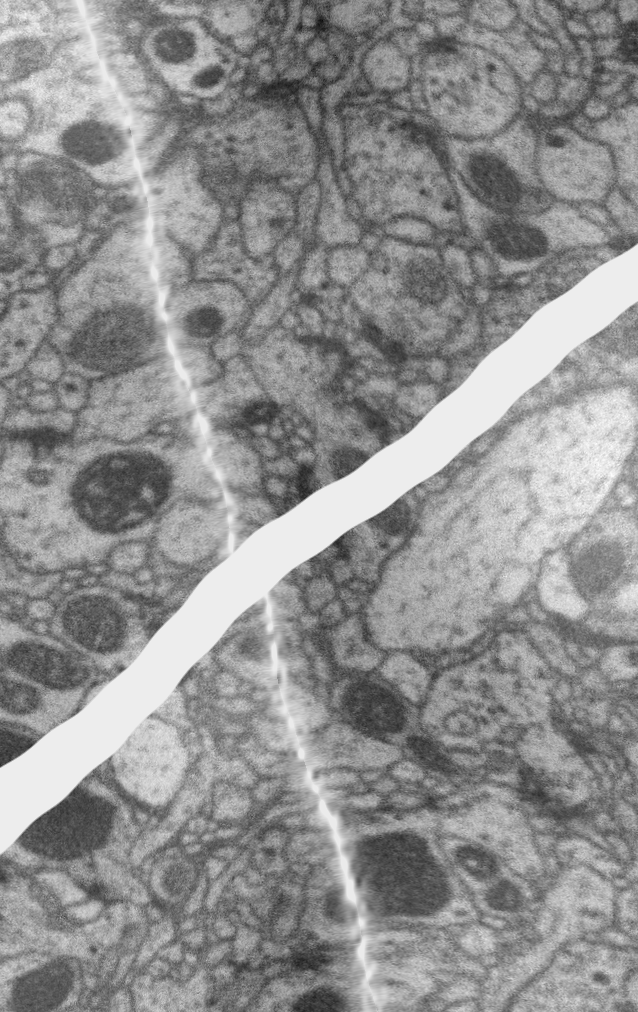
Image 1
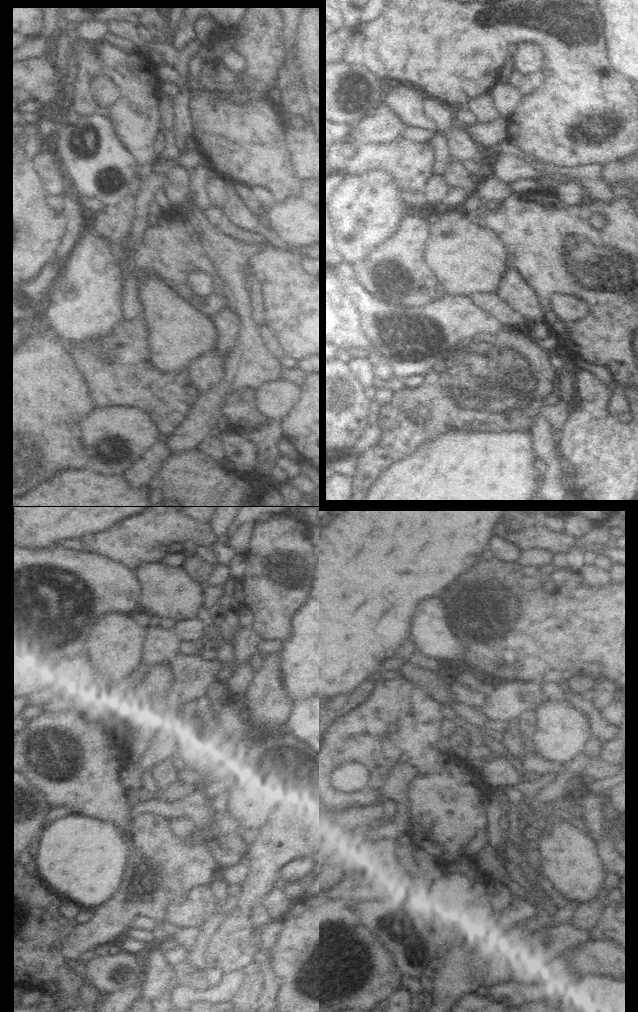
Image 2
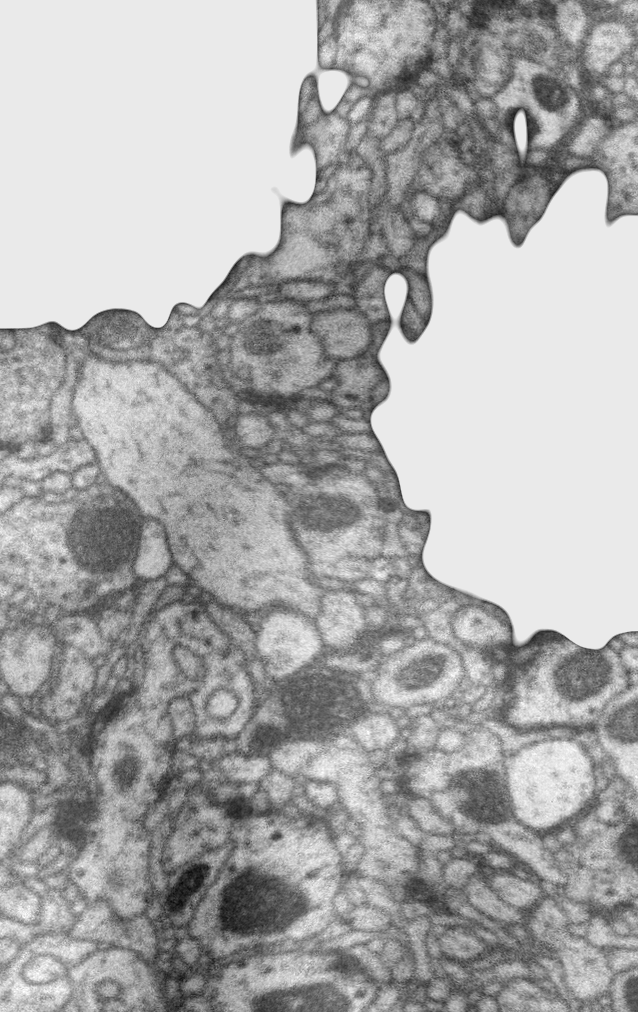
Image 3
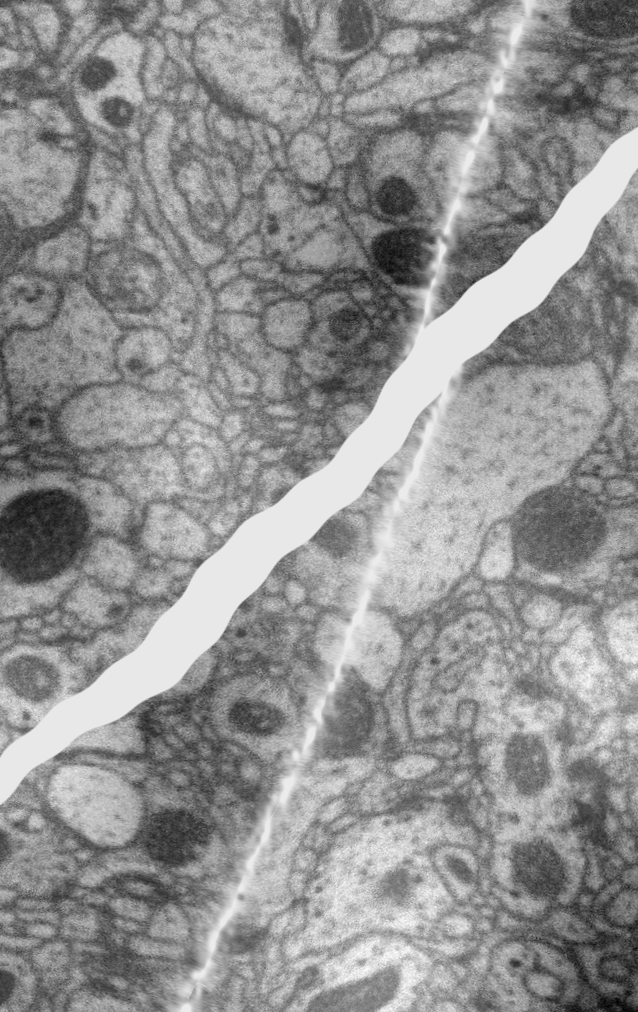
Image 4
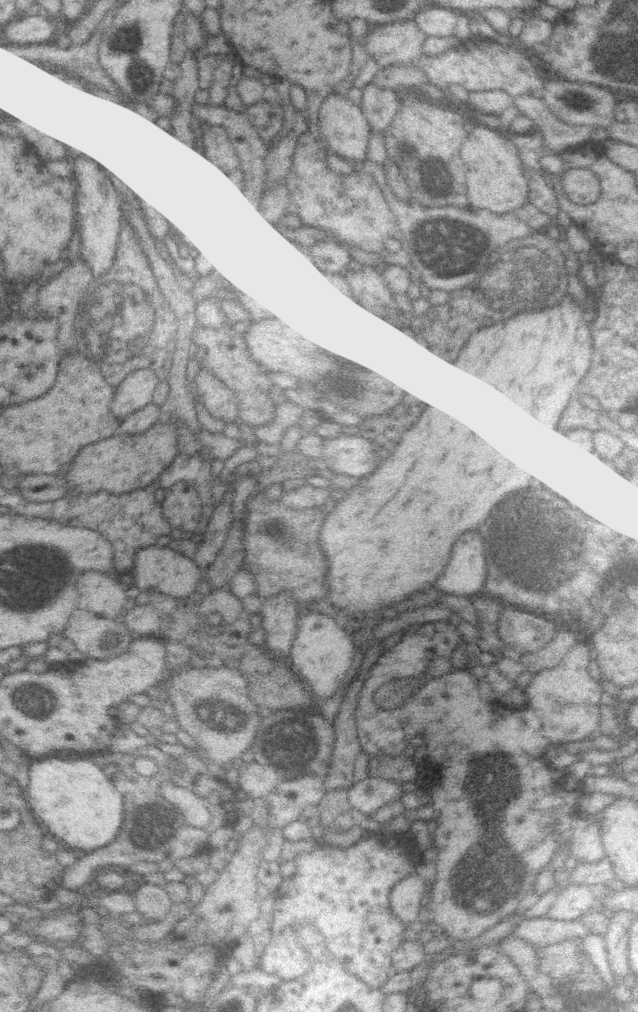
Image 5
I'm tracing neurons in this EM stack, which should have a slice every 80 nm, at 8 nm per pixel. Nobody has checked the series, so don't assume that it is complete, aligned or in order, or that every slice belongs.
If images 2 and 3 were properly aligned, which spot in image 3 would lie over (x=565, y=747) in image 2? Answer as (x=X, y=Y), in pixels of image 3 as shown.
(x=23, y=684)

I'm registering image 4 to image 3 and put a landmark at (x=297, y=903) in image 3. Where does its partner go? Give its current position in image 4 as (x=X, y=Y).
(x=344, y=906)

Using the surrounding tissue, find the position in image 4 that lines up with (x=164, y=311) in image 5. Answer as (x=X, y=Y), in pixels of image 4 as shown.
(x=182, y=281)

